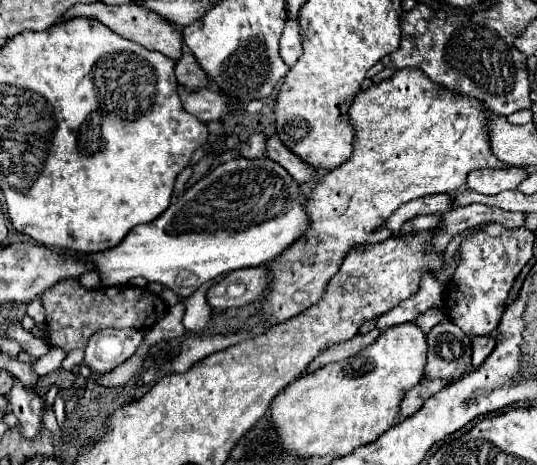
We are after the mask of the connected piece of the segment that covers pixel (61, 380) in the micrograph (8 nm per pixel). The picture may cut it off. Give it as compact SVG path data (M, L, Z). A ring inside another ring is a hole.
M57 368L51 374L47 374L47 376L41 378L41 392L45 394L51 384L57 384L59 388L65 388L67 390L67 388L73 386L73 382L75 382L75 374L73 372L67 372L63 368Z

